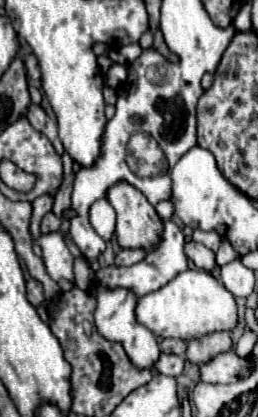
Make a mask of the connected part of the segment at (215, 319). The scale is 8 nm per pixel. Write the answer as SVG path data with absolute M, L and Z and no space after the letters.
M186 269L178 273L170 283L138 299L136 319L148 327L158 337L176 337L176 339L196 339L212 331L230 331L238 323L236 301L218 279L206 271Z

